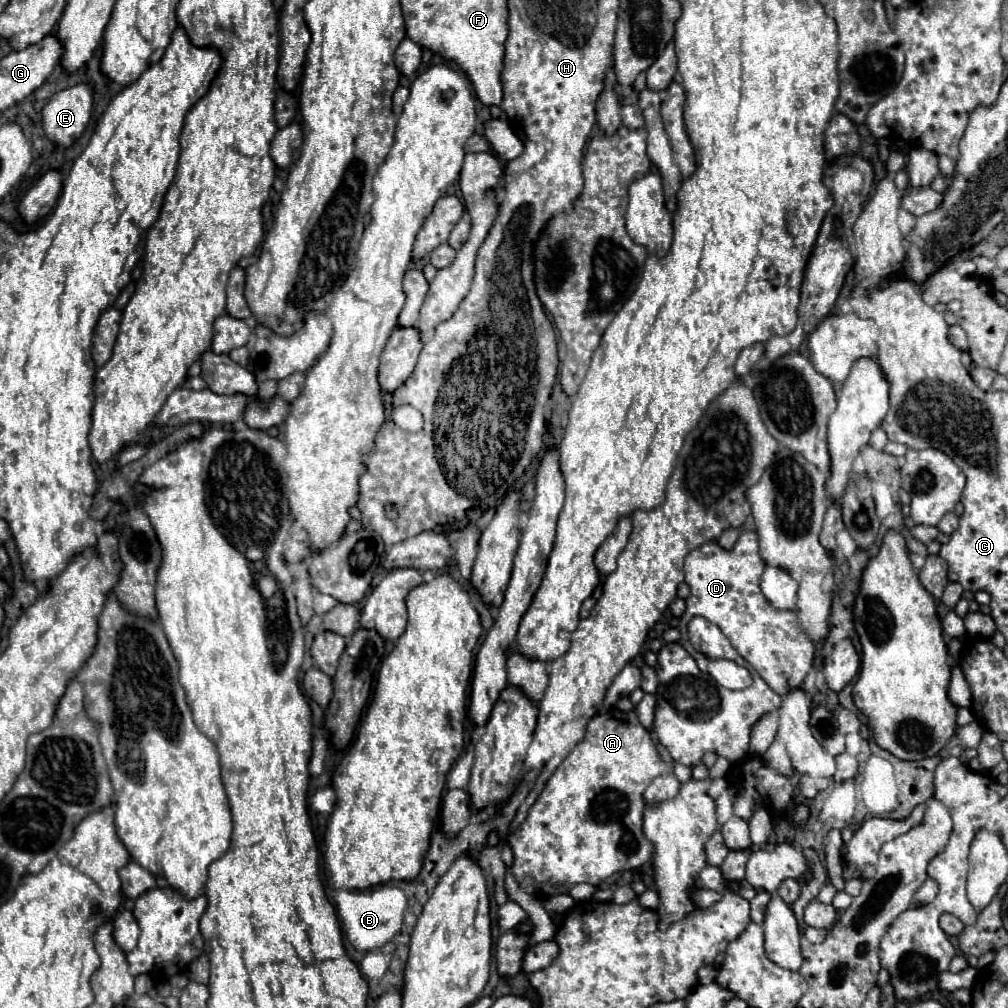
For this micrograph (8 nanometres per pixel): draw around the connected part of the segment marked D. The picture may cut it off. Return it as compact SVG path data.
M742 530L732 550L724 550L716 542L692 550L684 562L690 596L686 598L686 614L682 622L688 622L692 616L704 616L720 626L738 654L766 680L774 692L782 696L790 688L800 686L804 676L810 672L814 644L800 632L800 624L792 610L780 612L766 602L760 592L760 576L764 568L766 562L758 554L756 532Z

